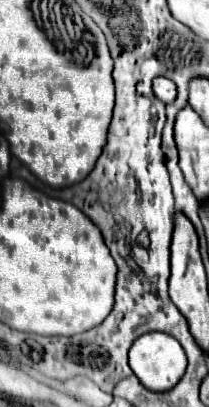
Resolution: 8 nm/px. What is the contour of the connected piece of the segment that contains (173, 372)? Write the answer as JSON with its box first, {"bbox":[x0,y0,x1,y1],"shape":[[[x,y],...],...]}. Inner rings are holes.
{"bbox":[129,333,187,391],"shape":[[[145,333],[135,339],[131,351],[129,351],[129,367],[137,375],[137,379],[151,391],[167,391],[175,387],[181,377],[185,375],[187,357],[183,347],[177,339],[173,339],[167,333]]]}

